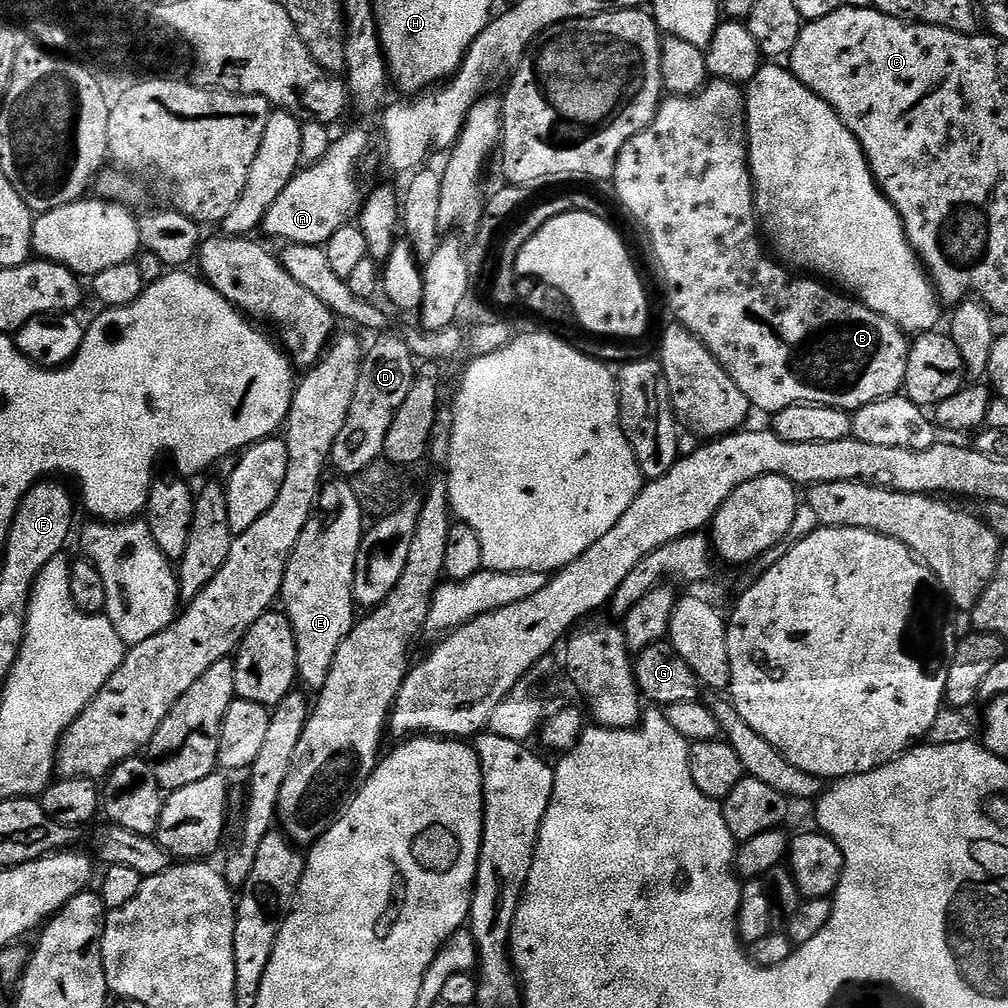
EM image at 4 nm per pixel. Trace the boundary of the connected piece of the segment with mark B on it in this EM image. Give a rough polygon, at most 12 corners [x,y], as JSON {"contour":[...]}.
{"contour":[[741,85],[618,154],[675,323],[757,413],[903,389],[894,322],[766,251]]}

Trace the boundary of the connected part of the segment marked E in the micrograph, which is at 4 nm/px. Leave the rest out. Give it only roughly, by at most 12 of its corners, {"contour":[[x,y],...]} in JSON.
{"contour":[[329,479],[279,594],[299,683],[326,686],[358,619],[366,531],[351,483]]}

